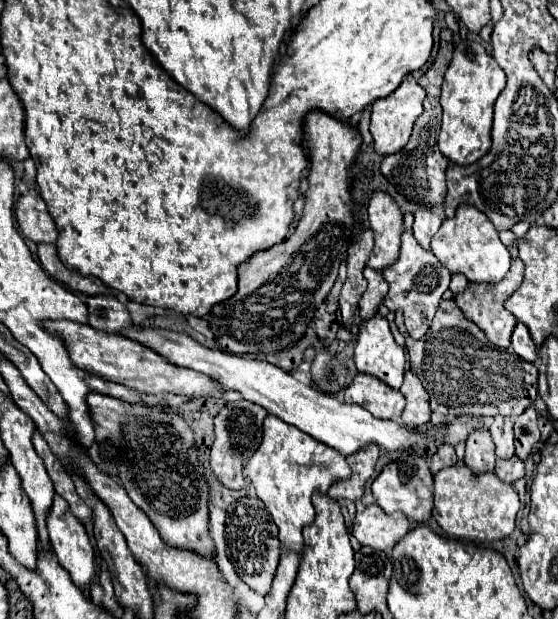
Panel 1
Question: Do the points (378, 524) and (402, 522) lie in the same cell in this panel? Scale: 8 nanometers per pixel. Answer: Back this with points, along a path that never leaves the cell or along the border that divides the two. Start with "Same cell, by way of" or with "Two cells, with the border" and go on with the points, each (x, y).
Same cell, by way of (390, 524)

